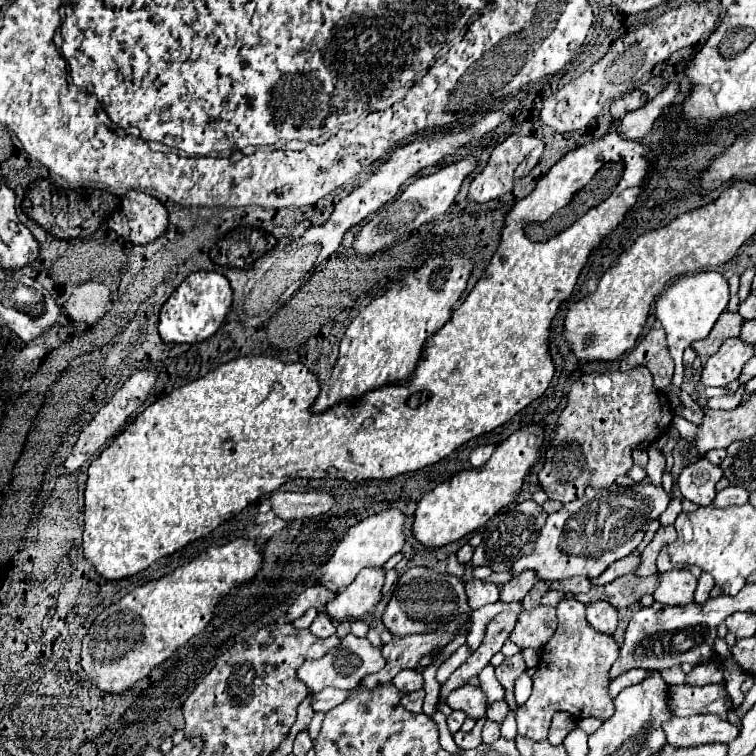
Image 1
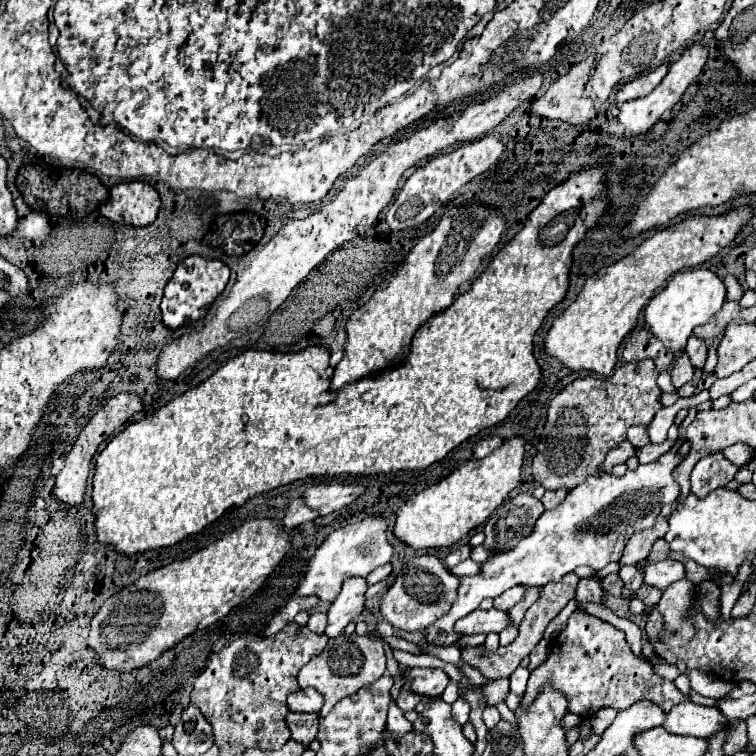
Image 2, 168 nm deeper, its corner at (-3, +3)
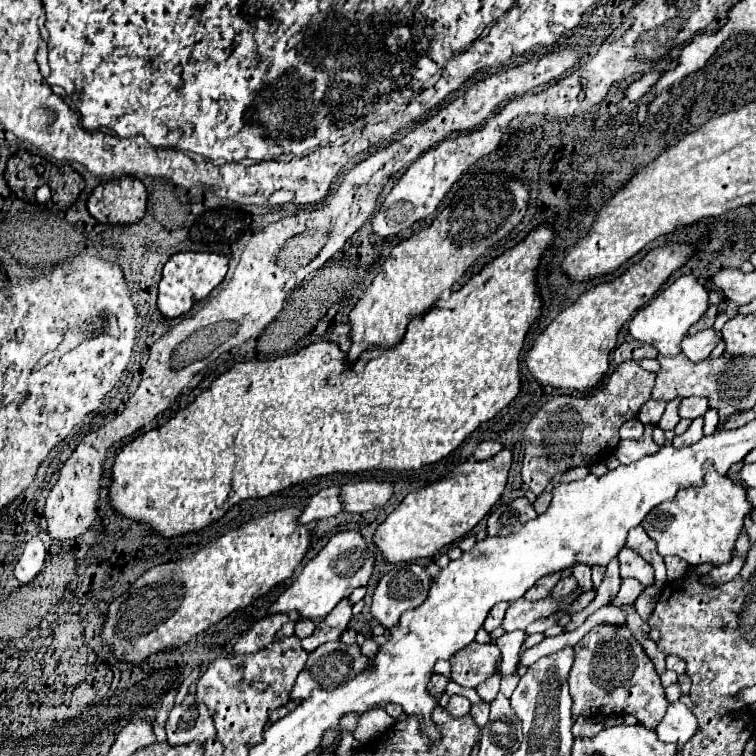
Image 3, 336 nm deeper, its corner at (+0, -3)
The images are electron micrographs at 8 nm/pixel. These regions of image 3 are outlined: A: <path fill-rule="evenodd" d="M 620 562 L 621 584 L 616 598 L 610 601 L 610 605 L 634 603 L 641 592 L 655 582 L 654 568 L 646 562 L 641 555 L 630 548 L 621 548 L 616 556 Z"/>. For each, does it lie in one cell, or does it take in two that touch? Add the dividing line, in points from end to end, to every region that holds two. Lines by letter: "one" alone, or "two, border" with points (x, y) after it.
A: two, border (622, 579), (633, 577), (644, 588)

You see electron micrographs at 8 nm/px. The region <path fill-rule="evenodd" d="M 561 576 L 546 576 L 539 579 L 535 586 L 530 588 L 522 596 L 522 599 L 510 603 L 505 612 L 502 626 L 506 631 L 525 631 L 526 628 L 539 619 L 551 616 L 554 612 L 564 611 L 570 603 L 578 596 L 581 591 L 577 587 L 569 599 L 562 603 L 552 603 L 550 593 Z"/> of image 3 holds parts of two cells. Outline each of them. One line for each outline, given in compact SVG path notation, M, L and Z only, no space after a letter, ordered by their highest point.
M546 576L544 579L539 579L535 586L530 588L522 596L524 600L530 600L531 602L538 602L538 600L544 600L544 598L550 597L552 588L554 588L561 576Z
M577 587L576 593L573 593L569 599L562 601L562 603L552 603L550 597L538 600L538 602L519 599L510 603L505 612L504 620L502 620L502 626L506 631L525 631L532 622L551 616L554 612L564 611L582 592Z

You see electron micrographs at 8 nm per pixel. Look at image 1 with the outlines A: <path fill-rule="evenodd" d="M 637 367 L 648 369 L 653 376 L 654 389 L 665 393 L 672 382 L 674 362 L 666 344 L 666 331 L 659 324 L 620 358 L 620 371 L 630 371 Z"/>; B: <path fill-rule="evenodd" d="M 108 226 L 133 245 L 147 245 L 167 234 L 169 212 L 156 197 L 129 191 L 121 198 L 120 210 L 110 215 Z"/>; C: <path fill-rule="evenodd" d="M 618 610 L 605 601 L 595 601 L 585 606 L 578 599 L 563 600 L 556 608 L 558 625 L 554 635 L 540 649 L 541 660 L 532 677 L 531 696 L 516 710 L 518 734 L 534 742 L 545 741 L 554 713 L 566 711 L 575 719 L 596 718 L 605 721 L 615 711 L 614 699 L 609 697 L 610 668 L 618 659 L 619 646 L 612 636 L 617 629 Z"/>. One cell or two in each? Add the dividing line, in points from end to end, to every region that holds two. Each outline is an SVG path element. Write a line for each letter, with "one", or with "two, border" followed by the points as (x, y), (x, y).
A: one
B: one
C: two, border (586, 606), (586, 620), (599, 632), (611, 636)

